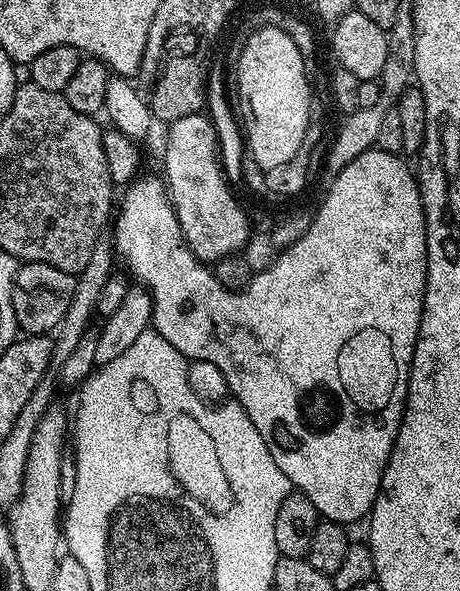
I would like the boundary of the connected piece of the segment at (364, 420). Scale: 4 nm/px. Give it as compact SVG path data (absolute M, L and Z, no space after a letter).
M378 147L369 148L361 155L357 155L355 159L348 166L345 166L340 173L334 174L333 182L327 189L327 194L323 197L323 202L319 205L319 210L314 211L311 218L311 225L308 230L295 243L289 246L288 249L282 250L278 254L279 257L272 263L268 269L263 269L252 276L251 282L247 284L243 289L226 289L221 287L221 283L217 283L214 272L204 262L200 261L196 257L194 251L192 251L188 245L185 235L181 231L181 223L177 219L175 209L171 205L171 198L167 192L167 186L162 180L159 181L155 177L143 177L144 175L136 176L135 180L130 185L126 186L125 192L127 193L123 197L123 202L118 202L117 212L113 217L113 229L115 225L115 237L113 236L113 249L117 254L120 262L124 261L125 264L131 268L129 270L130 276L136 277L138 284L142 288L148 290L151 295L151 323L154 332L159 333L169 343L173 343L173 347L177 347L177 351L182 357L187 358L188 361L208 361L214 363L217 368L221 370L221 375L225 375L225 383L227 384L228 394L234 400L239 402L239 406L245 411L245 415L249 415L249 419L253 419L253 427L257 427L257 431L261 431L261 439L265 439L265 447L269 447L269 455L273 455L273 463L277 463L277 467L281 467L281 471L285 471L285 475L290 479L292 486L298 492L306 495L309 499L309 503L313 503L313 507L319 512L320 518L329 521L338 521L340 525L347 527L350 526L350 521L359 521L370 514L373 503L377 499L379 494L379 488L381 487L381 479L383 478L383 472L387 466L387 461L391 457L391 452L395 446L395 440L399 434L399 424L403 422L403 407L407 399L407 376L411 373L411 360L415 354L415 344L419 338L419 324L421 323L421 315L423 314L423 296L425 295L425 287L427 286L427 224L425 223L425 215L423 214L423 200L419 194L419 183L416 174L409 166L403 162L404 158L397 153L387 153L384 149Z

